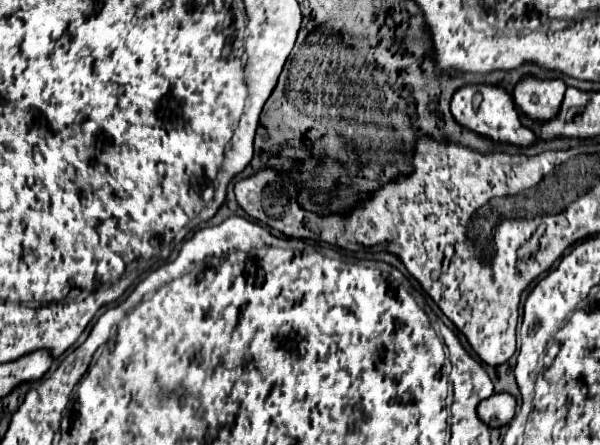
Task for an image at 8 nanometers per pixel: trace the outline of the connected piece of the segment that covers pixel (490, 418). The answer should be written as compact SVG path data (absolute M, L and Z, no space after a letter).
M492 394L478 404L480 420L490 428L500 428L514 418L516 400L510 394Z

